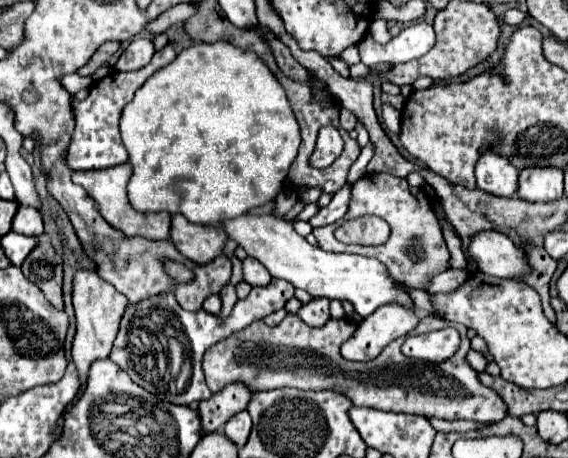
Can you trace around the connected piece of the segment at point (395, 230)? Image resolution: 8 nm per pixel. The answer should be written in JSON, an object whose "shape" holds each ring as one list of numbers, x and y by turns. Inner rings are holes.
{"shape":[[368,173,352,185,350,209,342,219,350,221,350,219,358,219,362,215,380,215,392,229,390,241,386,241,384,245,378,245,378,247,344,245,334,237,334,227,338,227,338,221,336,221,332,225,316,227,312,231,318,245,322,249,328,249,328,251,350,251,350,253,370,255,370,257,382,261,388,267,390,275,394,275,394,279,406,283,412,289,426,289,434,275,444,273,444,271,450,269,450,251,444,243,442,229,440,229,440,223,434,215,432,201,430,201,430,197,426,195,426,191,422,187,410,187,404,177,394,177,394,175,388,175,388,173,378,173,378,175],[414,239,422,239,422,259,418,263,410,261,408,255,406,255,406,247]]}

